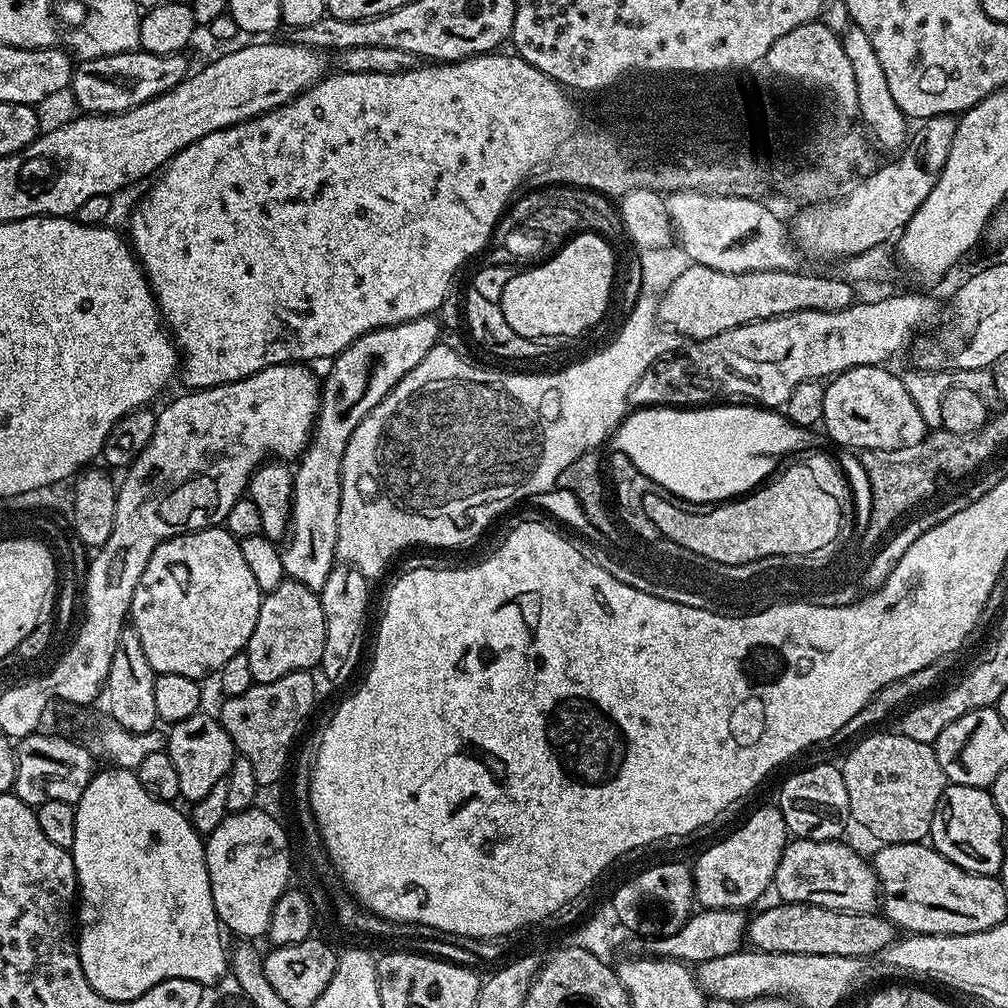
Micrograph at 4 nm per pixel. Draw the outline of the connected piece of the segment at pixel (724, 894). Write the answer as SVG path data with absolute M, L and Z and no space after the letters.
M779 807L760 808L752 812L729 836L721 838L717 844L712 844L700 857L696 864L691 865L692 888L696 892L696 904L701 909L731 908L733 910L748 910L748 907L763 894L773 887L778 870L778 862L782 858L784 848L790 839L786 822L782 818Z

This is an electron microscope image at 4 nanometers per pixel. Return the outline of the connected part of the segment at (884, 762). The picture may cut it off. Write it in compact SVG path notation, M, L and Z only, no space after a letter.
M899 731L867 736L852 744L857 743L849 750L844 764L839 765L842 782L846 782L846 795L850 798L848 810L851 819L855 823L857 820L874 839L880 840L881 845L918 844L927 841L932 831L932 819L938 806L938 798L942 798L946 787L946 777L942 766L938 766L935 747L914 742L914 738L906 738Z

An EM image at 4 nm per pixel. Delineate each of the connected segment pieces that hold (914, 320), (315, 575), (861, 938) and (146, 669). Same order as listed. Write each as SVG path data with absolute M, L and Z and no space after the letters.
M888 296L885 300L872 300L869 304L860 304L854 302L846 310L838 310L837 312L823 312L822 310L802 310L794 314L786 314L785 316L775 316L769 320L759 320L758 322L750 322L742 326L734 326L734 330L722 330L722 334L714 334L714 338L706 338L705 340L693 340L685 343L685 348L680 348L677 352L669 351L667 354L655 360L648 367L646 374L642 374L642 378L638 378L638 382L634 382L634 386L628 395L629 405L633 409L641 408L658 408L661 406L675 406L685 410L691 410L697 406L712 406L717 402L728 402L731 396L745 396L745 401L755 402L757 405L763 406L769 410L779 409L790 398L790 390L794 390L794 386L798 386L798 382L806 382L807 380L823 381L825 378L837 376L839 372L845 372L851 368L858 366L866 366L874 364L883 365L884 360L888 360L891 356L896 356L900 351L907 349L917 335L925 331L927 324L932 324L936 320L936 300L932 296Z
M435 315L414 318L385 328L375 328L372 332L355 340L350 346L346 346L346 350L342 350L331 361L332 369L329 370L328 377L323 377L322 380L320 412L316 415L314 435L309 440L304 455L299 457L294 468L292 523L288 526L286 543L282 548L282 566L287 579L302 582L302 586L306 586L317 594L322 590L322 586L326 586L326 578L330 578L330 570L338 562L336 543L338 542L338 514L340 513L343 490L341 472L348 440L354 434L355 428L363 419L366 419L372 409L378 406L426 358L432 348L441 343L441 331L441 321Z
M776 902L773 908L760 912L749 919L746 924L746 940L753 949L762 952L781 952L782 954L818 954L819 956L855 956L865 958L883 953L886 946L893 944L898 938L896 925L883 914L872 912L843 912L833 908L823 908L813 904L789 904Z
M125 626L118 638L118 644L114 646L114 658L110 661L110 674L104 683L102 704L108 707L111 723L122 726L128 732L145 734L152 727L157 727L156 715L158 710L154 706L154 682L157 673L152 671L150 662L146 662L146 653L142 650L142 642L138 642L138 634L131 626Z

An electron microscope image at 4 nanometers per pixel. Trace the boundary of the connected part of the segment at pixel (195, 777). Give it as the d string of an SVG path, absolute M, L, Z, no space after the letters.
M197 714L186 718L182 722L171 725L168 736L168 745L166 751L168 757L174 762L174 767L178 770L178 790L180 791L180 800L186 802L195 802L206 798L210 794L214 782L227 777L232 757L237 755L236 747L232 745L230 734L220 724L215 715L204 716Z

